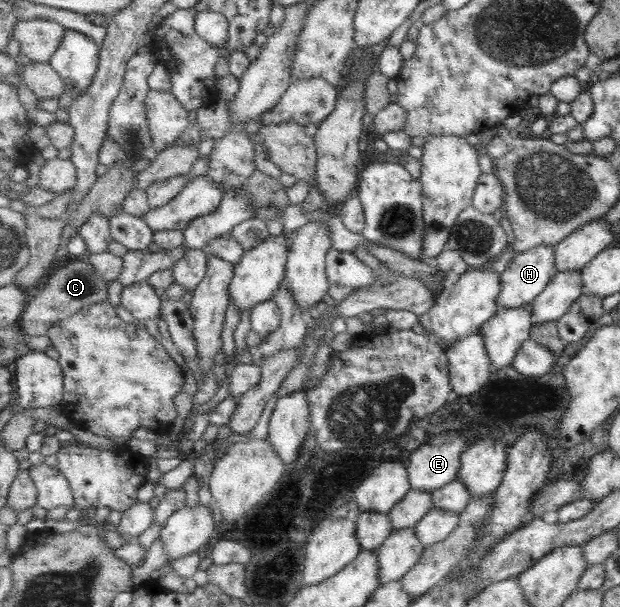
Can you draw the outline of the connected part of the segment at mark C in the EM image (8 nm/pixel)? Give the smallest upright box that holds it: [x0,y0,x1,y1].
[20,257,110,337]

